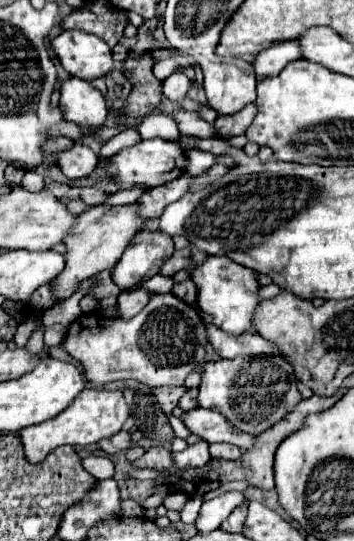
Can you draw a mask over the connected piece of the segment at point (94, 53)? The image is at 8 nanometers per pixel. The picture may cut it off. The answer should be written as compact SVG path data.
M62 31L52 39L52 49L72 77L92 81L104 77L114 67L110 47L86 31Z

